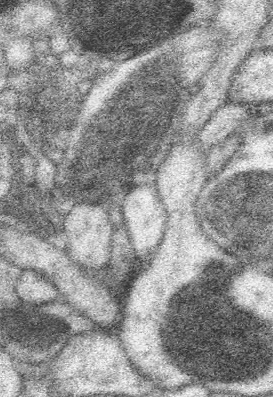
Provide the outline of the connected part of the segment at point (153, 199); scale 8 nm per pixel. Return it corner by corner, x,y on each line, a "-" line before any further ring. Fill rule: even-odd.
146,183
136,185
124,199
122,213
130,231
134,254
145,263
162,239
166,217
162,197

